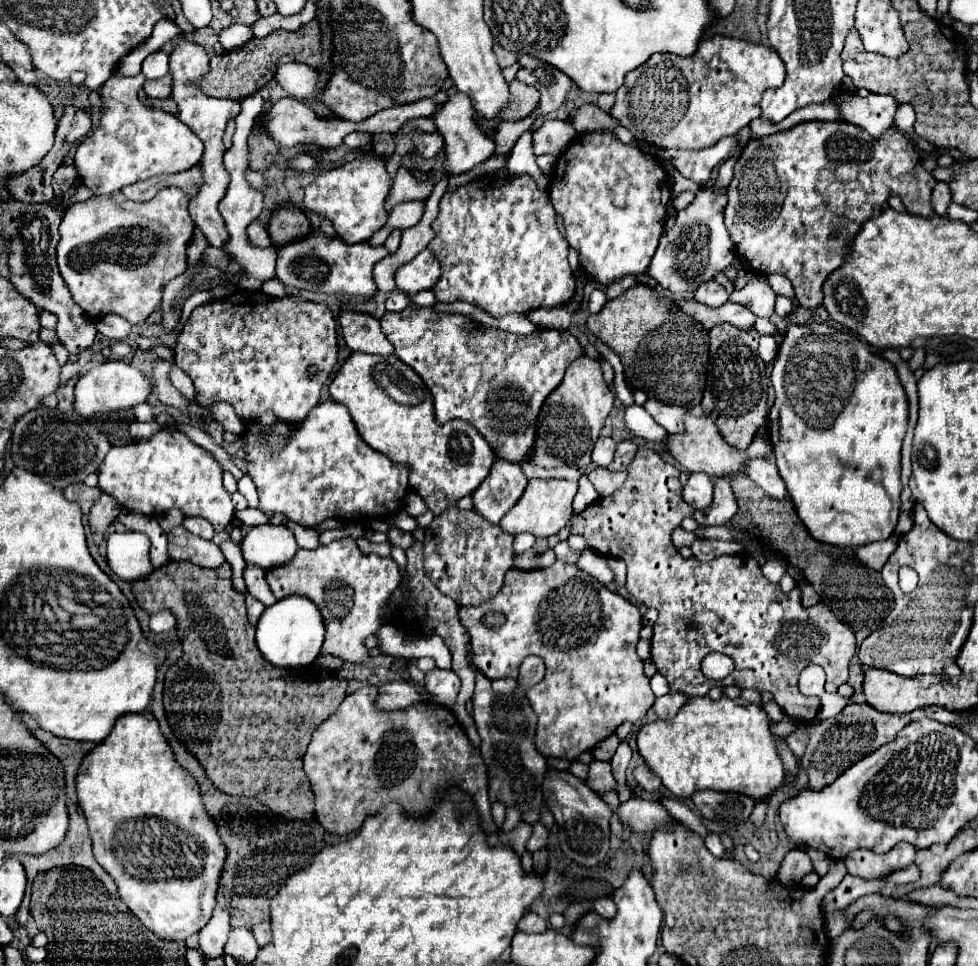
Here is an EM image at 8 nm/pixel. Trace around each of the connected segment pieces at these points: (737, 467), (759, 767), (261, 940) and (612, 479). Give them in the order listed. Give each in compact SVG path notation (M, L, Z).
M686 413L686 431L682 435L670 435L670 443L668 443L668 453L688 471L692 473L706 473L710 479L718 479L718 477L734 477L738 473L746 471L746 463L752 459L768 459L772 455L772 445L770 441L764 437L762 431L756 433L752 445L746 451L734 451L720 435L718 427L712 423L712 419L704 417L704 415L692 415Z
M710 697L688 701L676 717L668 721L652 721L646 723L638 731L638 751L644 757L646 765L654 775L662 779L662 785L680 799L692 797L696 791L714 789L714 791L734 791L752 795L754 799L764 799L780 787L784 779L784 765L776 753L772 743L772 733L768 729L768 715L760 705L754 703L738 703L736 699L722 697L712 701Z
M262 921L260 925L254 925L252 931L254 931L254 937L256 937L260 947L264 947L264 945L268 945L272 941L272 925L270 923Z
M596 467L588 473L588 479L594 483L596 491L606 497L606 495L612 495L626 479L626 471L610 471L606 467Z

